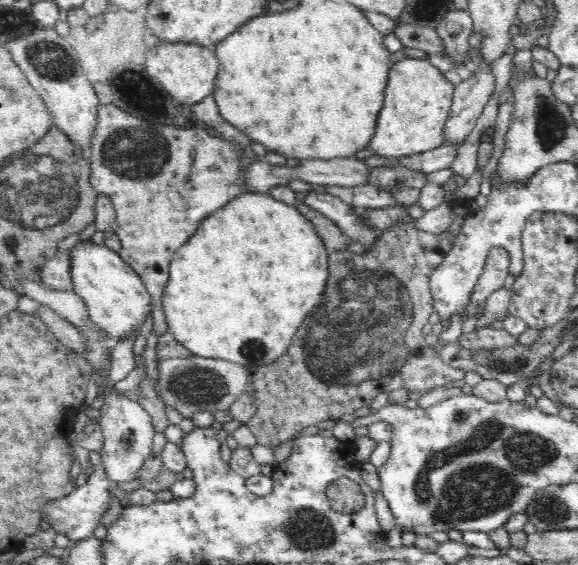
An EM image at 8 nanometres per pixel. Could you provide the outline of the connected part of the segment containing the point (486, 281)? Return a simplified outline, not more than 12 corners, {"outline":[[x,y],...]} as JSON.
{"outline":[[505,247],[488,251],[471,302],[486,298],[505,284],[510,254]]}

